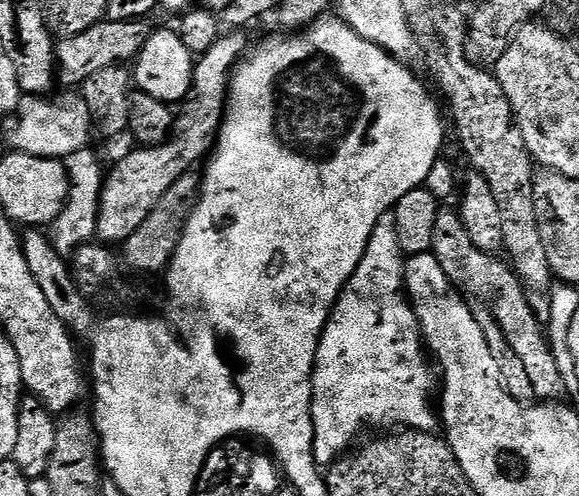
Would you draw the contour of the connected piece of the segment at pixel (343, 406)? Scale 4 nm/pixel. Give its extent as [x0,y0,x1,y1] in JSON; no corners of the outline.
[312,212,440,463]

